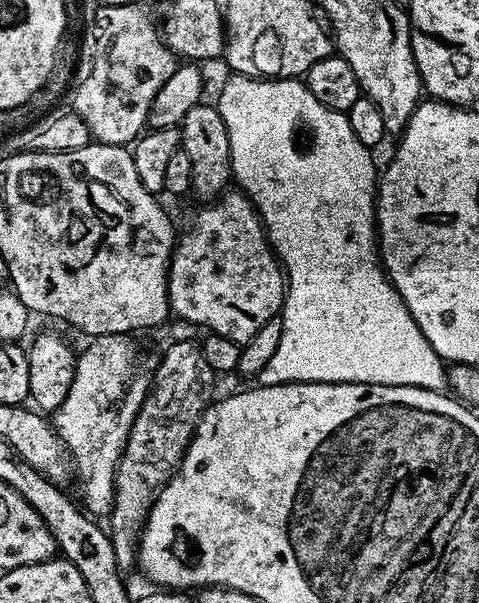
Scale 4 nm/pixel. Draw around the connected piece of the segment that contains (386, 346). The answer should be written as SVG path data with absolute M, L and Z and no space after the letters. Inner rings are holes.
M229 74L229 79L225 81L224 88L220 91L220 100L218 106L222 113L222 121L226 121L226 133L230 133L230 153L232 154L232 173L235 182L238 184L239 190L243 191L249 199L252 200L256 211L260 214L260 219L264 223L264 230L268 232L268 241L272 244L272 250L276 252L277 259L280 260L283 270L286 272L286 298L282 308L282 314L279 316L282 321L282 338L278 340L278 349L274 349L274 357L270 357L270 361L266 361L266 365L260 371L258 383L261 387L269 387L270 385L282 385L283 383L377 383L378 385L402 385L403 387L424 387L427 391L443 392L446 387L446 363L441 359L435 349L430 345L430 341L426 341L426 337L422 333L422 329L418 329L418 321L414 321L414 317L410 313L410 309L406 309L406 305L402 301L402 297L394 289L394 285L390 280L380 262L380 252L378 250L378 240L376 237L376 189L378 186L378 167L372 164L373 152L366 145L362 145L362 141L358 141L358 137L354 137L354 129L350 129L350 121L347 114L343 111L332 111L326 105L322 105L322 101L318 101L318 97L314 97L314 93L310 93L310 89L299 78L295 79L253 79L251 75ZM300 126L304 126L308 130L308 148L303 151L296 144L296 134L300 131Z

